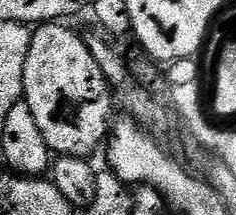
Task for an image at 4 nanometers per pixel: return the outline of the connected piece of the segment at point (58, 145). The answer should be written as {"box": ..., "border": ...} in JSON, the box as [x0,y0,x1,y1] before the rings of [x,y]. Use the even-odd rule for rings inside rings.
{"box":[23,23,114,158],"border":[[[42,23],[33,29],[31,47],[27,51],[27,63],[23,63],[23,100],[31,107],[31,115],[35,115],[35,123],[39,123],[39,131],[43,131],[43,139],[47,139],[50,150],[63,157],[88,158],[111,132],[113,117],[114,90],[109,87],[109,80],[99,71],[99,63],[91,59],[91,51],[85,45],[82,34],[72,33],[65,23]]]}

